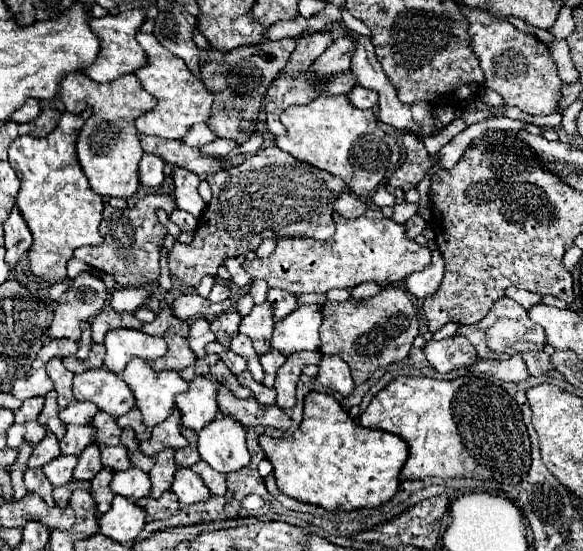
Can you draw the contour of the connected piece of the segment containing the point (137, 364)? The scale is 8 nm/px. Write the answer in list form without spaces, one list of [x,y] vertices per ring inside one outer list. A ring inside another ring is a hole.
[[[134,358],[122,372],[122,380],[130,386],[136,406],[142,412],[142,422],[150,430],[164,422],[174,410],[174,398],[188,390],[178,372],[154,372],[152,366],[140,358]]]

